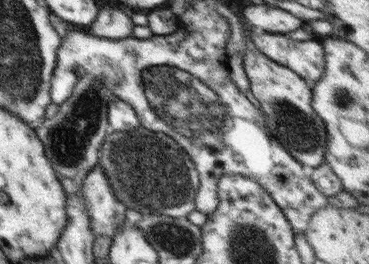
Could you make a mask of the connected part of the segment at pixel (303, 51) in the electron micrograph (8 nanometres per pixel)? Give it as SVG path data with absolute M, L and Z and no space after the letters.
M249 30L248 33L257 46L257 51L297 73L308 83L315 83L323 76L325 53L324 47L317 40L297 43L287 39L285 34L258 33L254 30Z

